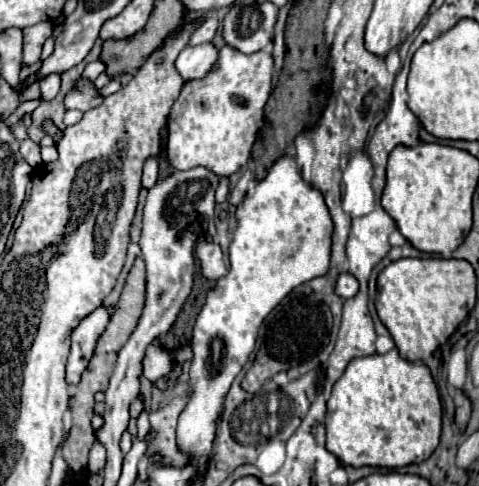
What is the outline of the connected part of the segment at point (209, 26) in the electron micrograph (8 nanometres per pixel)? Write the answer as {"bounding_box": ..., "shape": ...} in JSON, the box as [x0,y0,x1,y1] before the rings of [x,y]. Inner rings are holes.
{"bounding_box":[188,16,218,46],"shape":[[[206,16],[206,20],[192,32],[188,44],[190,46],[196,46],[196,44],[204,44],[204,42],[210,42],[216,34],[216,28],[218,28],[218,20],[216,16]]]}

